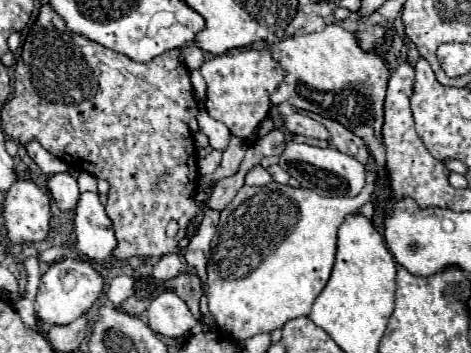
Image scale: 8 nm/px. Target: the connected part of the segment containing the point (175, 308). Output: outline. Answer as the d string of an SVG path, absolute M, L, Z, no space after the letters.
M161 292L147 308L149 326L161 336L183 336L197 326L195 316L175 292Z

